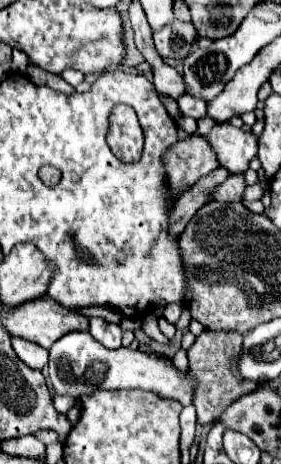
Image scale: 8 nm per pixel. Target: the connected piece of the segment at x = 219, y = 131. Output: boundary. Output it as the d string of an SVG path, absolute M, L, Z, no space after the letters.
M218 123L206 139L218 153L218 161L230 173L242 173L249 168L250 161L257 156L258 138L250 131L234 129L228 123Z

